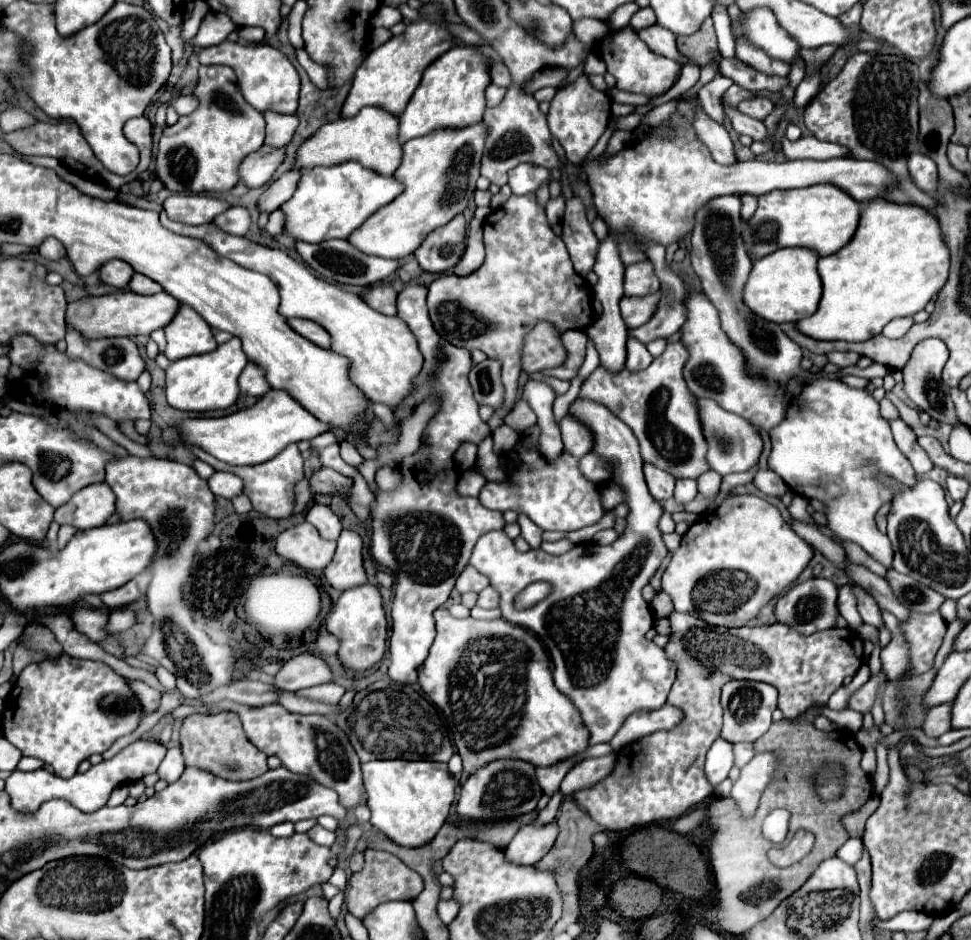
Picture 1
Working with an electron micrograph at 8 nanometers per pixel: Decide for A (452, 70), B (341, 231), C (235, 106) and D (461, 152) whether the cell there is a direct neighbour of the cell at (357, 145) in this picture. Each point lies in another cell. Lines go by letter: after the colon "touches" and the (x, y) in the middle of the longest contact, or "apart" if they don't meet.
A: touches (398, 131)
B: touches (350, 160)
C: apart
D: touches (401, 159)

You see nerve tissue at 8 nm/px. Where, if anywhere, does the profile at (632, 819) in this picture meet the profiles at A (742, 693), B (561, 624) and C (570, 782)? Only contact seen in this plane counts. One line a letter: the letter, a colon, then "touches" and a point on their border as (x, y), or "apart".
A: touches (749, 680)
B: touches (676, 672)
C: touches (598, 780)

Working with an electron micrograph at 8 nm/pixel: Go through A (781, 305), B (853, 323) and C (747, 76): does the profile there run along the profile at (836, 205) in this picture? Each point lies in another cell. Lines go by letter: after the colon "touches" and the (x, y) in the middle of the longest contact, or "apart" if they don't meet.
A: touches (791, 246)
B: touches (851, 237)
C: apart

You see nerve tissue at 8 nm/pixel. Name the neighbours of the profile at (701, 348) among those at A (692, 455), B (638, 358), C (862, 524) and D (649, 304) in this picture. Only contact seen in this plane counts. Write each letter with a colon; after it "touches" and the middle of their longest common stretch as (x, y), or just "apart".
A: touches (683, 369)
B: apart
C: touches (783, 419)
D: apart

